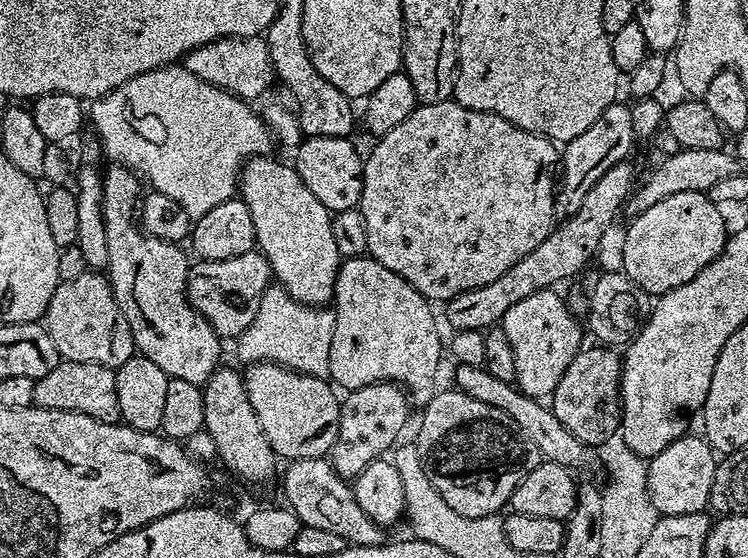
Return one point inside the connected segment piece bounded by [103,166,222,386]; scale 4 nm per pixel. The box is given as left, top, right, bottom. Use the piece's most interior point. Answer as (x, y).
(149, 276)

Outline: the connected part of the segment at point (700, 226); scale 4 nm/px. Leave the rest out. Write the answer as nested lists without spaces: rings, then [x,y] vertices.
[[[687,192],[686,194],[670,194],[670,198],[662,198],[650,210],[642,210],[642,214],[631,217],[628,229],[624,232],[624,249],[620,256],[624,259],[623,272],[642,290],[659,298],[664,293],[690,282],[714,258],[720,256],[724,243],[728,241],[730,228],[724,225],[721,205],[715,204],[706,192]]]

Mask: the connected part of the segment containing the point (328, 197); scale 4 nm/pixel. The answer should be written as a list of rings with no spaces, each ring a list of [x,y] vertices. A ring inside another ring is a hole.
[[[310,136],[301,141],[294,167],[310,194],[333,214],[357,207],[362,198],[365,157],[362,152],[360,156],[359,150],[351,144],[353,141],[347,136]]]

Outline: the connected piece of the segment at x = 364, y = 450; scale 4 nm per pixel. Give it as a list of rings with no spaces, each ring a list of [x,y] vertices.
[[[387,382],[354,388],[345,396],[348,397],[340,400],[338,438],[332,447],[330,459],[333,470],[340,476],[355,478],[366,470],[366,466],[370,466],[370,462],[381,459],[401,439],[400,431],[408,420],[410,397],[399,384]]]

